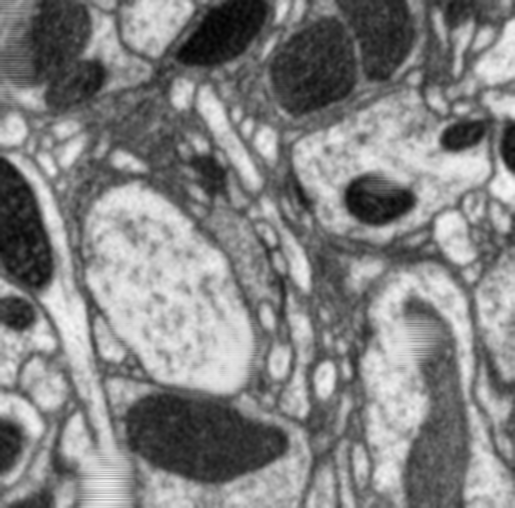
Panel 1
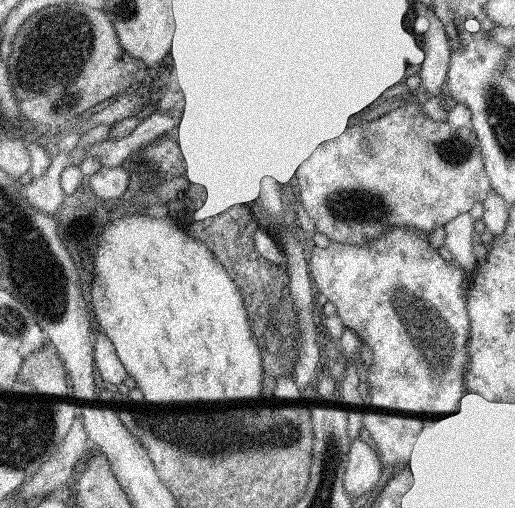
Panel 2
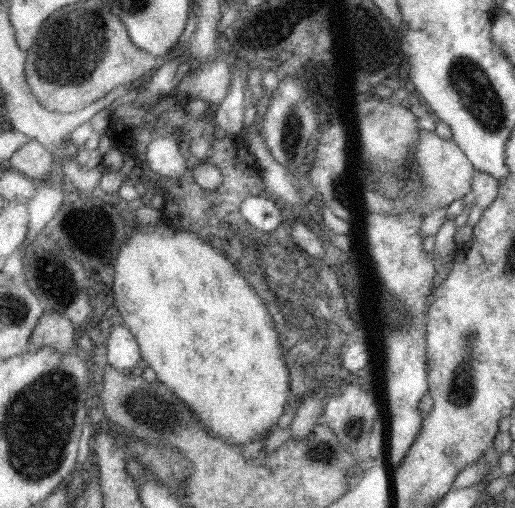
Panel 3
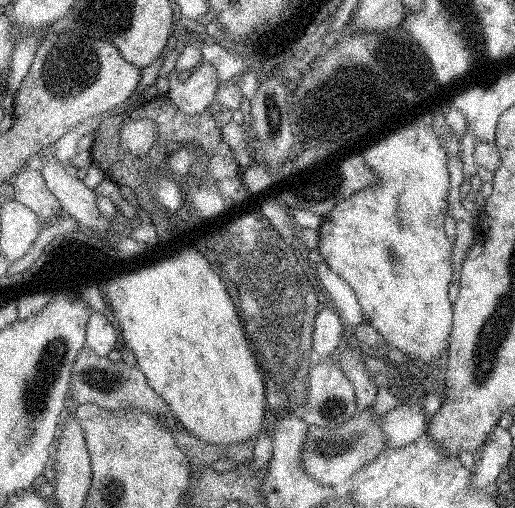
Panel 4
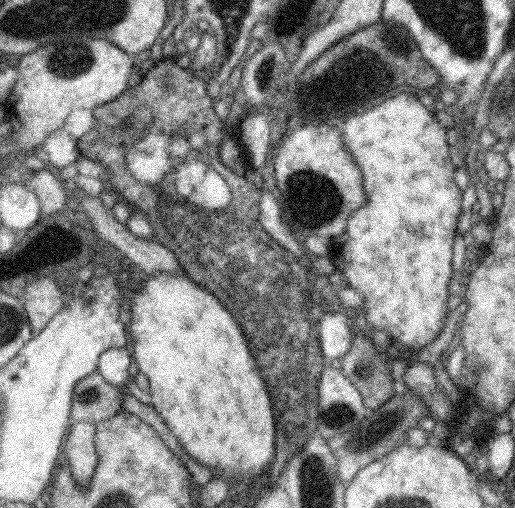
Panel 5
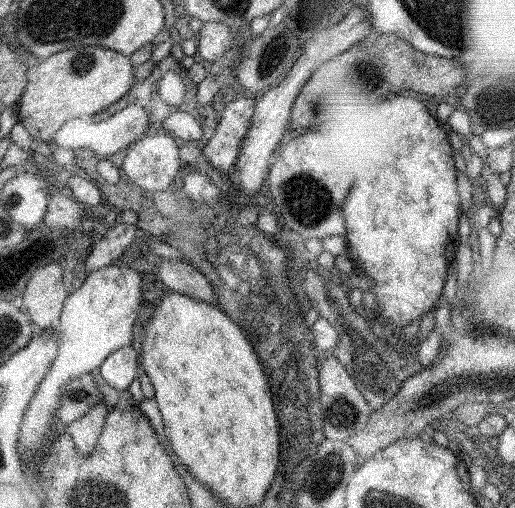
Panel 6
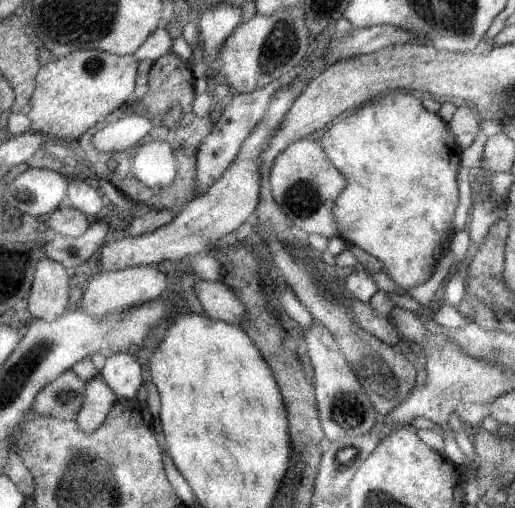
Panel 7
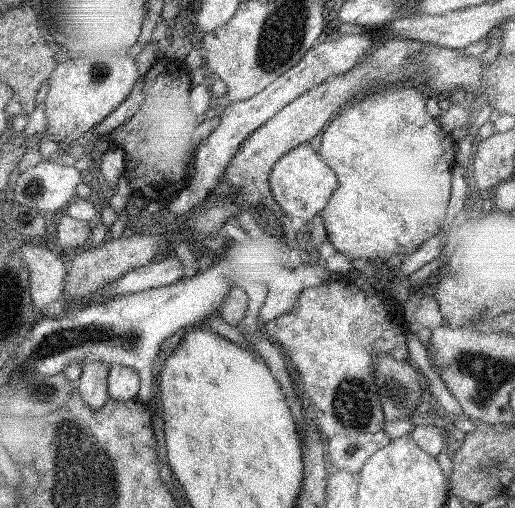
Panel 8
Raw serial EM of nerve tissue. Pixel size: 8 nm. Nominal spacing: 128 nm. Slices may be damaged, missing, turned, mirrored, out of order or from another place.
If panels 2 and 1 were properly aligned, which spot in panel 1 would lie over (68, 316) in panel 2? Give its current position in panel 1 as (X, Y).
(68, 304)

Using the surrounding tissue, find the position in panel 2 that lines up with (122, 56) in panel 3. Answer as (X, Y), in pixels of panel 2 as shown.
(109, 63)

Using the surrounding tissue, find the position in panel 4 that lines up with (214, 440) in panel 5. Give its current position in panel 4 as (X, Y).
(208, 425)

